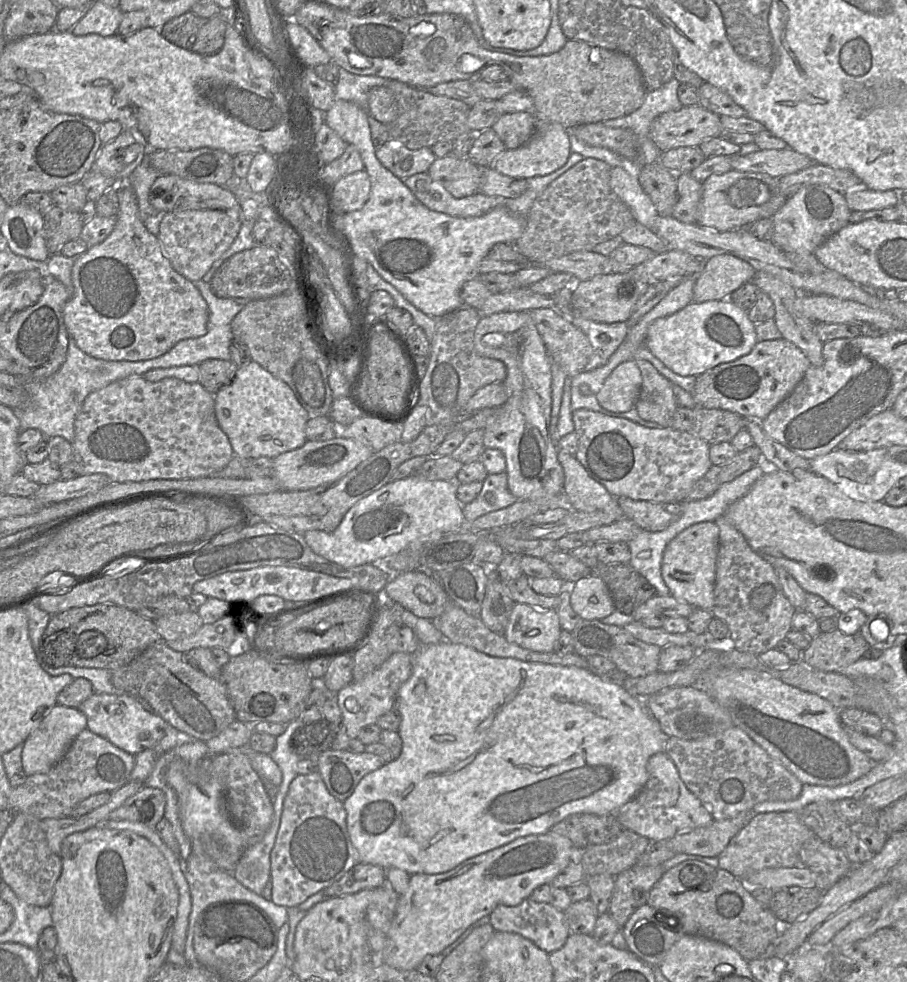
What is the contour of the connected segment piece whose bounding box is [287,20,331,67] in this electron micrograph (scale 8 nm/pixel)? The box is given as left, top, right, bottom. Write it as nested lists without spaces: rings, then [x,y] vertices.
[[[291,20],[287,25],[287,30],[299,56],[309,67],[331,62],[329,54],[306,28]]]

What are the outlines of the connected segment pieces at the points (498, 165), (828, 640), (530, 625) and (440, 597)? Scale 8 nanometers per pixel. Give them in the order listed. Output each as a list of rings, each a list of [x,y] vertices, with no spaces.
[[[537,120],[537,129],[530,140],[516,149],[506,149],[494,160],[492,168],[513,178],[548,175],[563,166],[571,153],[568,134],[569,130],[557,122]]]
[[[837,628],[820,632],[802,651],[801,661],[808,667],[823,672],[840,670],[864,658],[869,644],[860,632],[844,634]]]
[[[515,603],[503,636],[522,648],[550,653],[554,651],[561,630],[555,609],[541,610],[528,604]]]
[[[418,570],[402,572],[389,581],[384,589],[385,596],[416,616],[430,620],[440,616],[449,605],[455,604],[436,579]]]

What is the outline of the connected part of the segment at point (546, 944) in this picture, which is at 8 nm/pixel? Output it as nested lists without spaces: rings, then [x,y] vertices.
[[[530,898],[524,899],[517,906],[499,905],[489,916],[489,923],[496,932],[519,934],[548,954],[561,948],[569,936],[563,911],[550,903],[535,902]]]

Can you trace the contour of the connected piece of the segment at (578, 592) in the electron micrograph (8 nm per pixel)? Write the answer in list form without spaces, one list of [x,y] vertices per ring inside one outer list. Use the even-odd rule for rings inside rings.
[[[591,574],[570,587],[572,609],[582,620],[600,620],[615,611],[610,592],[604,581]]]

